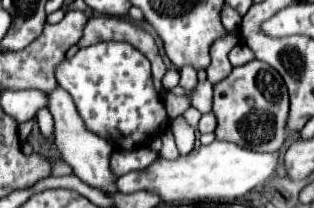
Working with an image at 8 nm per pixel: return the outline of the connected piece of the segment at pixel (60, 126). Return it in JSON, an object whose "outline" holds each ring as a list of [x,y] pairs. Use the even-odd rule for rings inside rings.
{"outline":[[[55,88],[53,92],[49,92],[49,112],[55,118],[55,146],[61,152],[61,158],[73,168],[73,172],[87,184],[103,188],[107,192],[115,192],[115,176],[109,168],[109,156],[111,156],[111,146],[107,142],[103,142],[101,136],[93,134],[91,130],[87,130],[85,122],[81,120],[71,96],[63,90],[63,88]]]}

